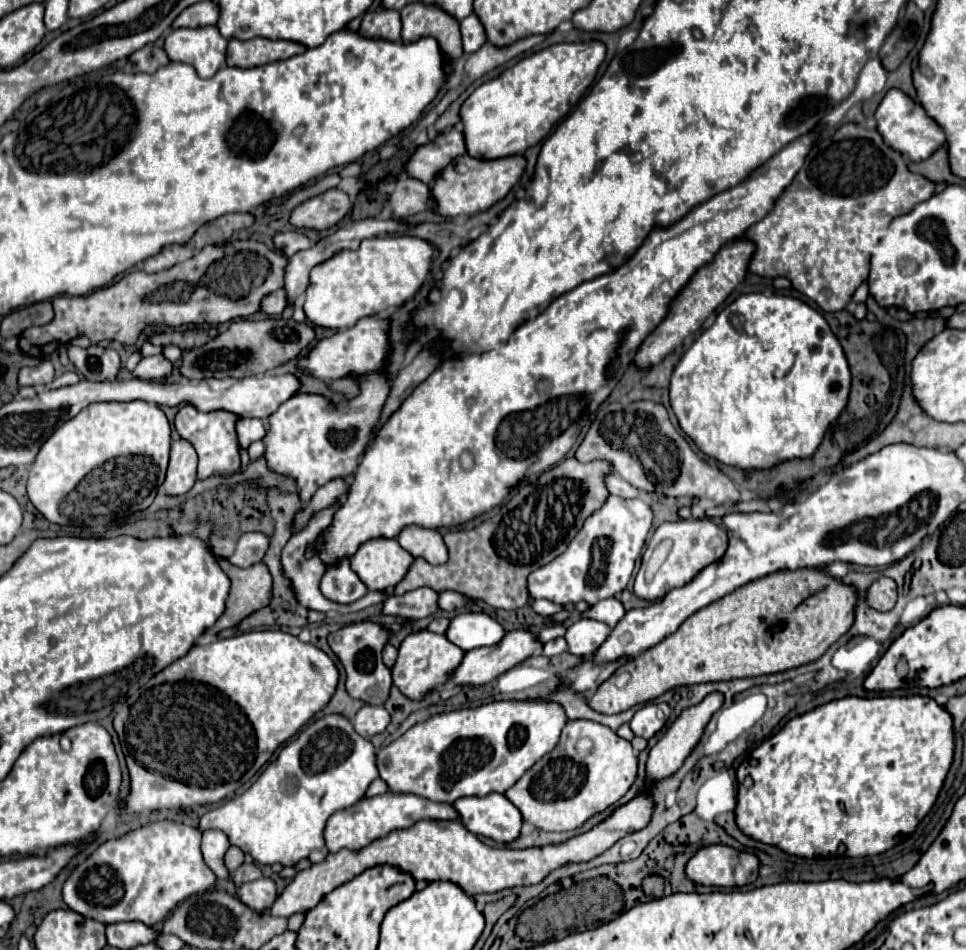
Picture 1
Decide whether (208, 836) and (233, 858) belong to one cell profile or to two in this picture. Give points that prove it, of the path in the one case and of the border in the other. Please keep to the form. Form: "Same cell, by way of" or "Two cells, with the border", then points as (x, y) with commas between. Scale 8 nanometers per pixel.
Two cells, with the border (230, 876), (228, 874), (227, 866), (224, 864), (224, 856), (225, 853), (229, 850), (229, 847), (232, 846)

